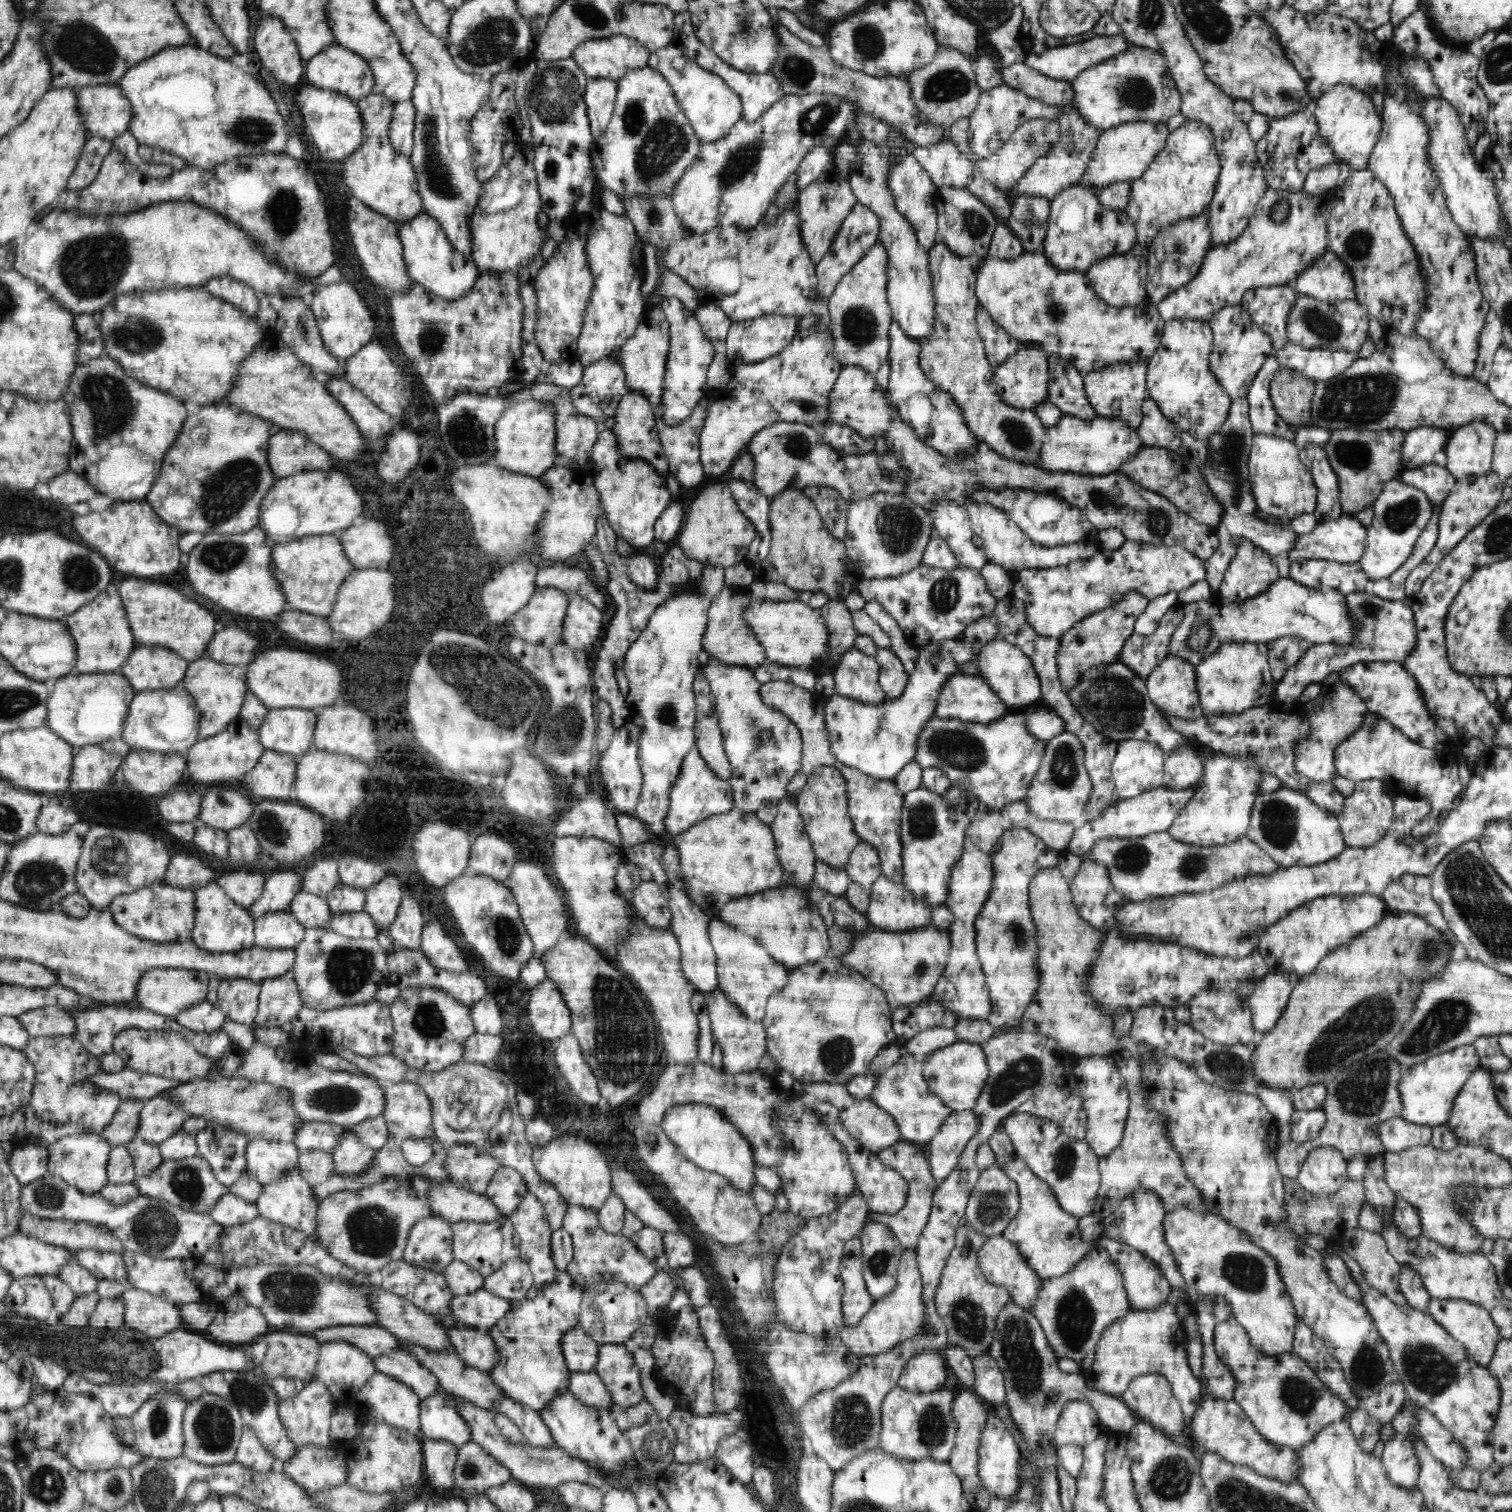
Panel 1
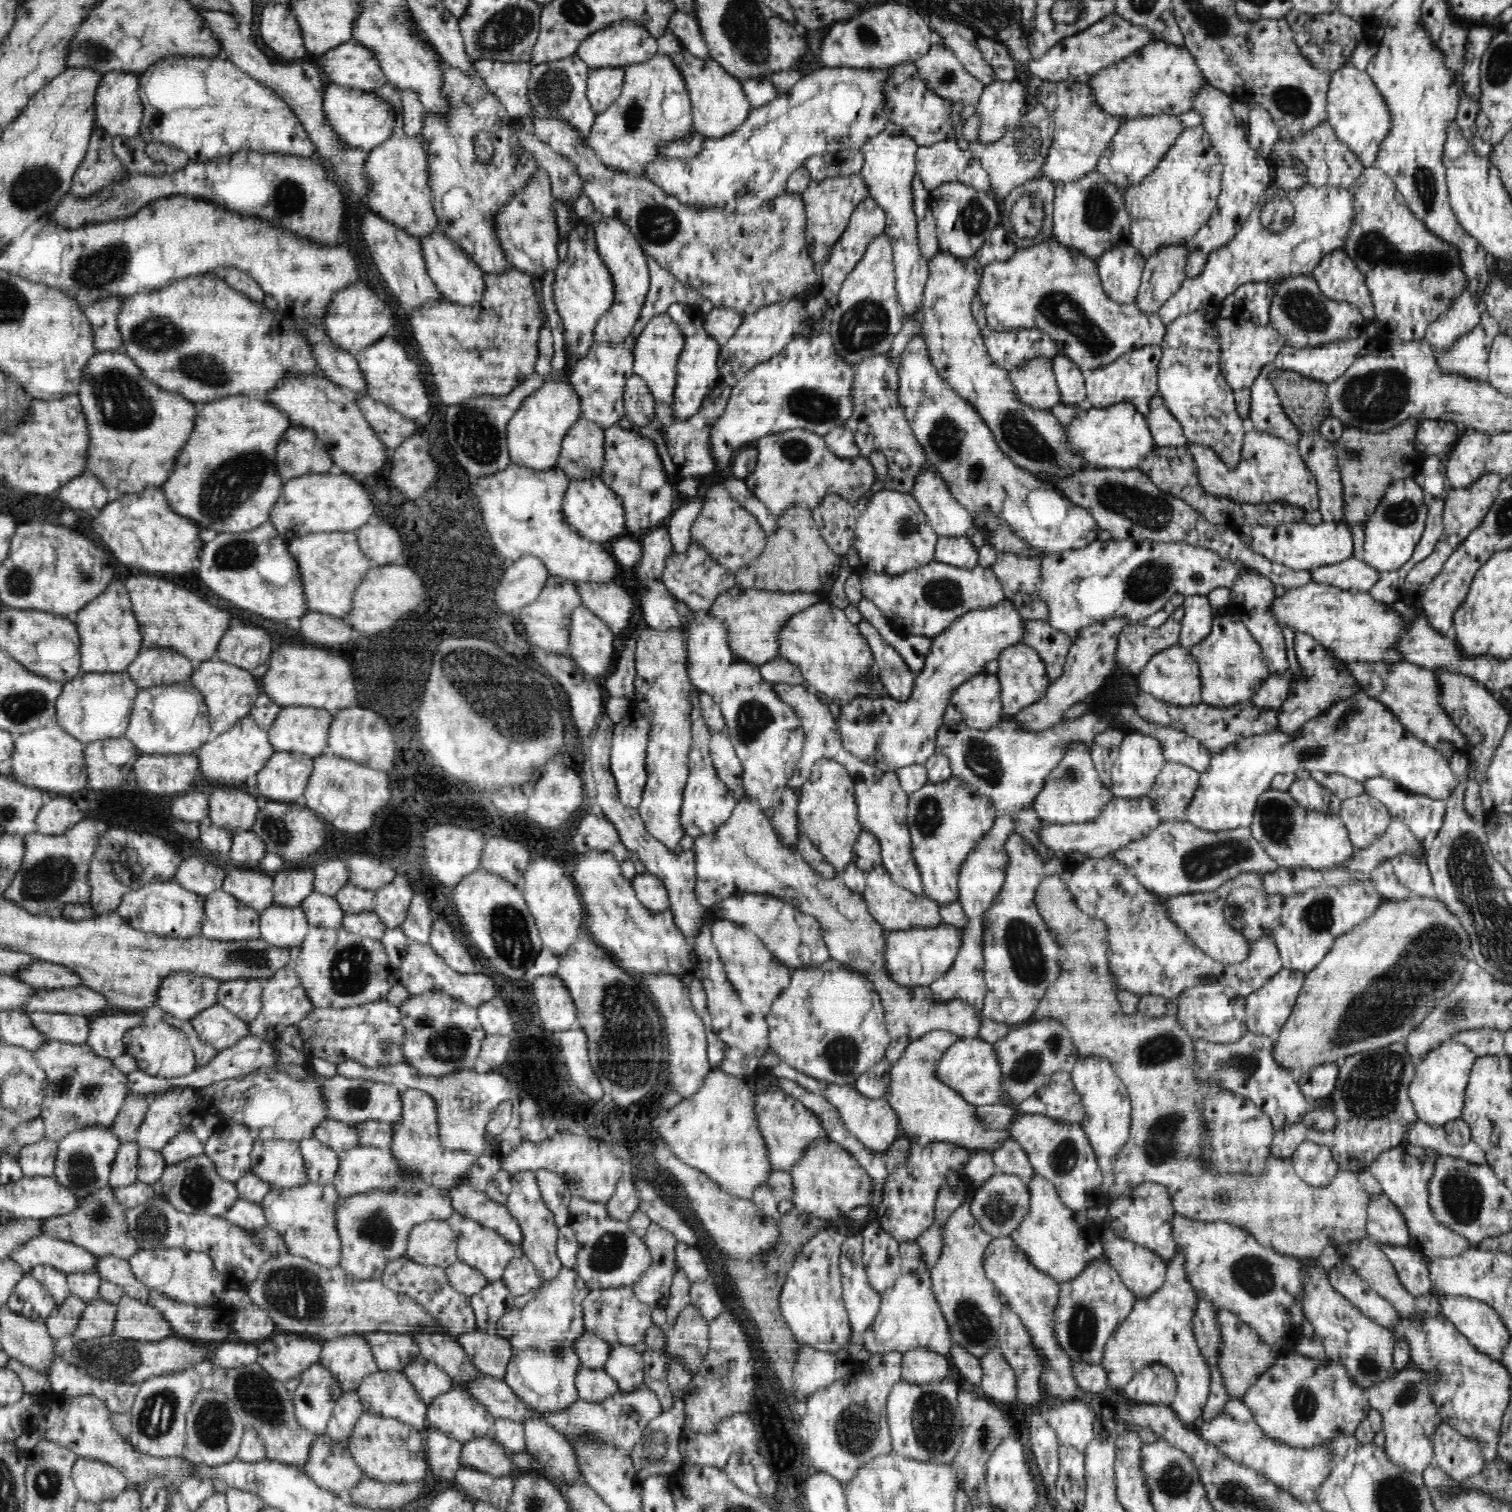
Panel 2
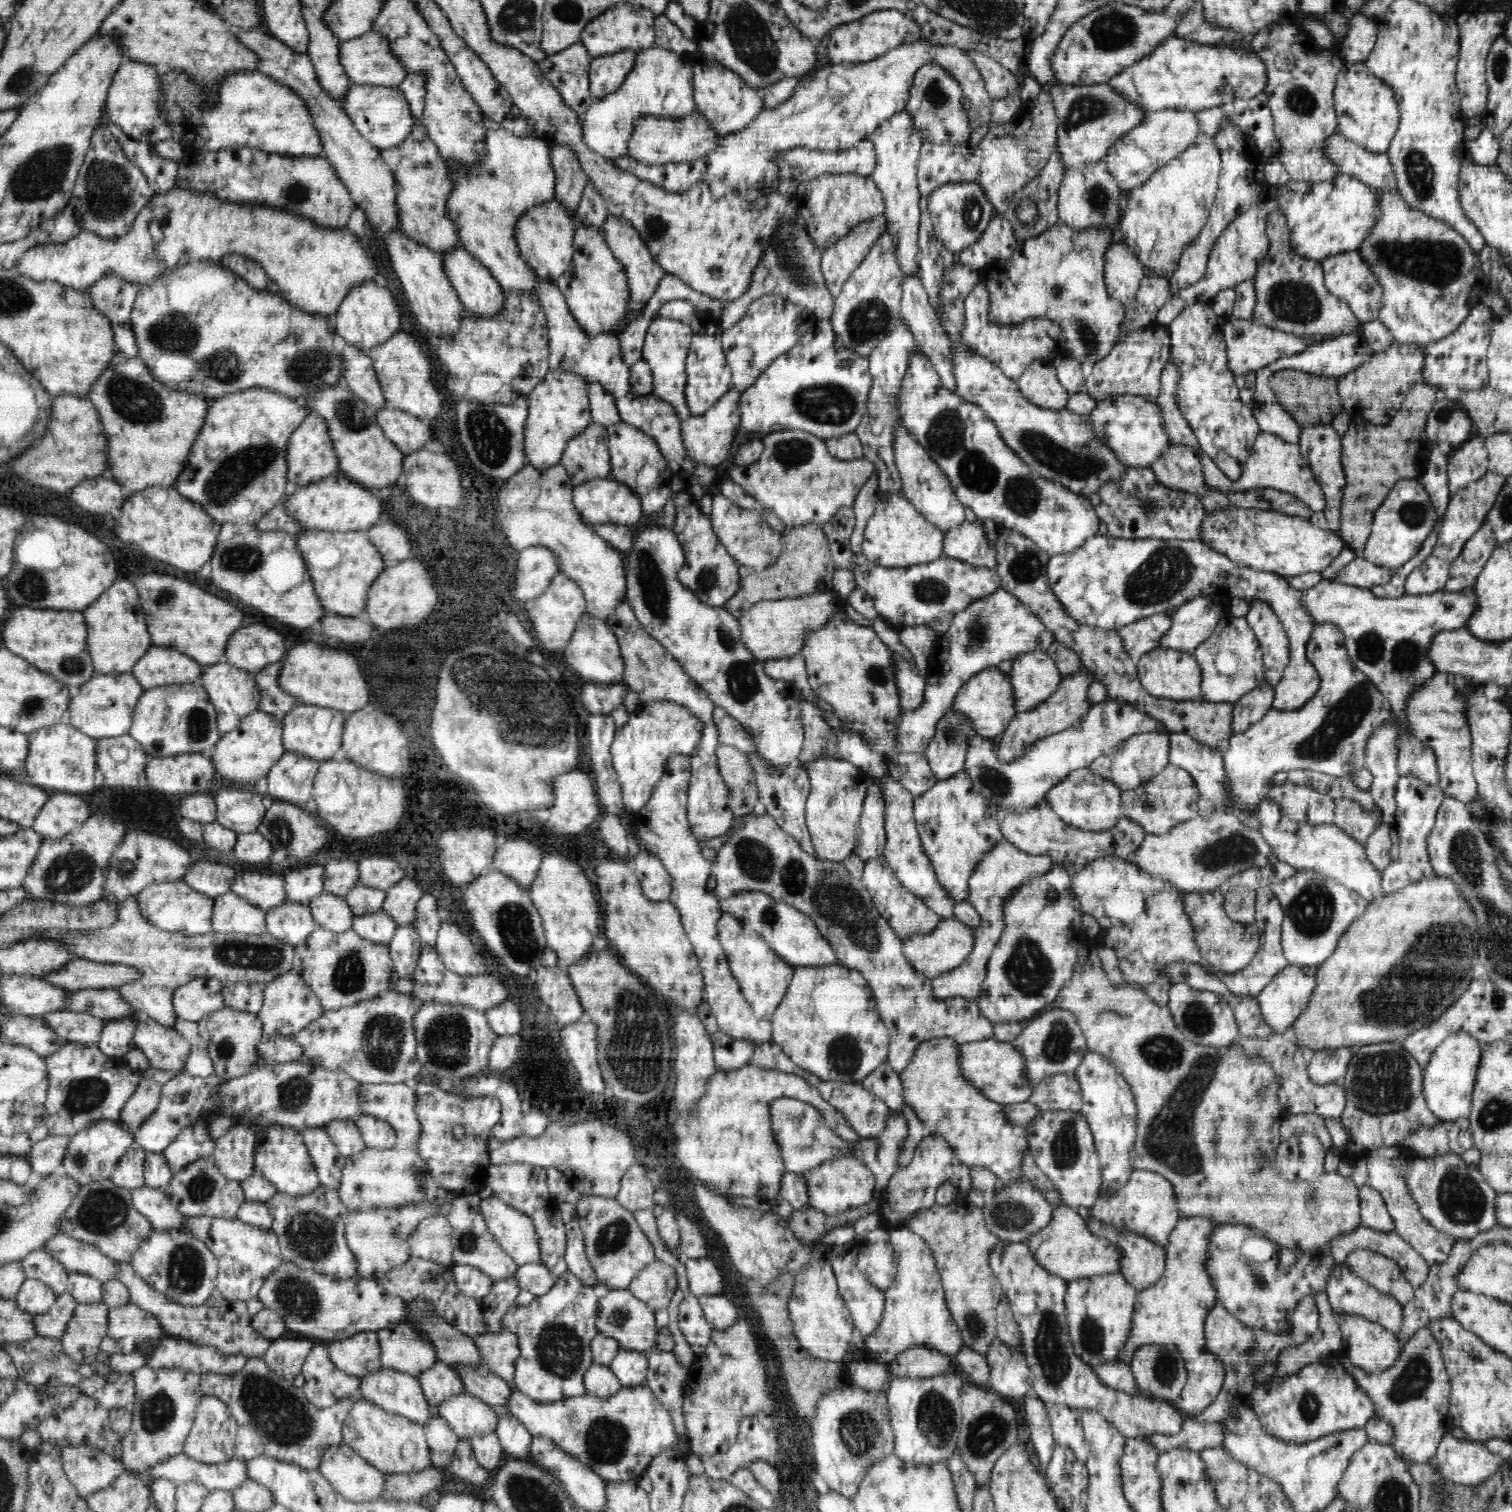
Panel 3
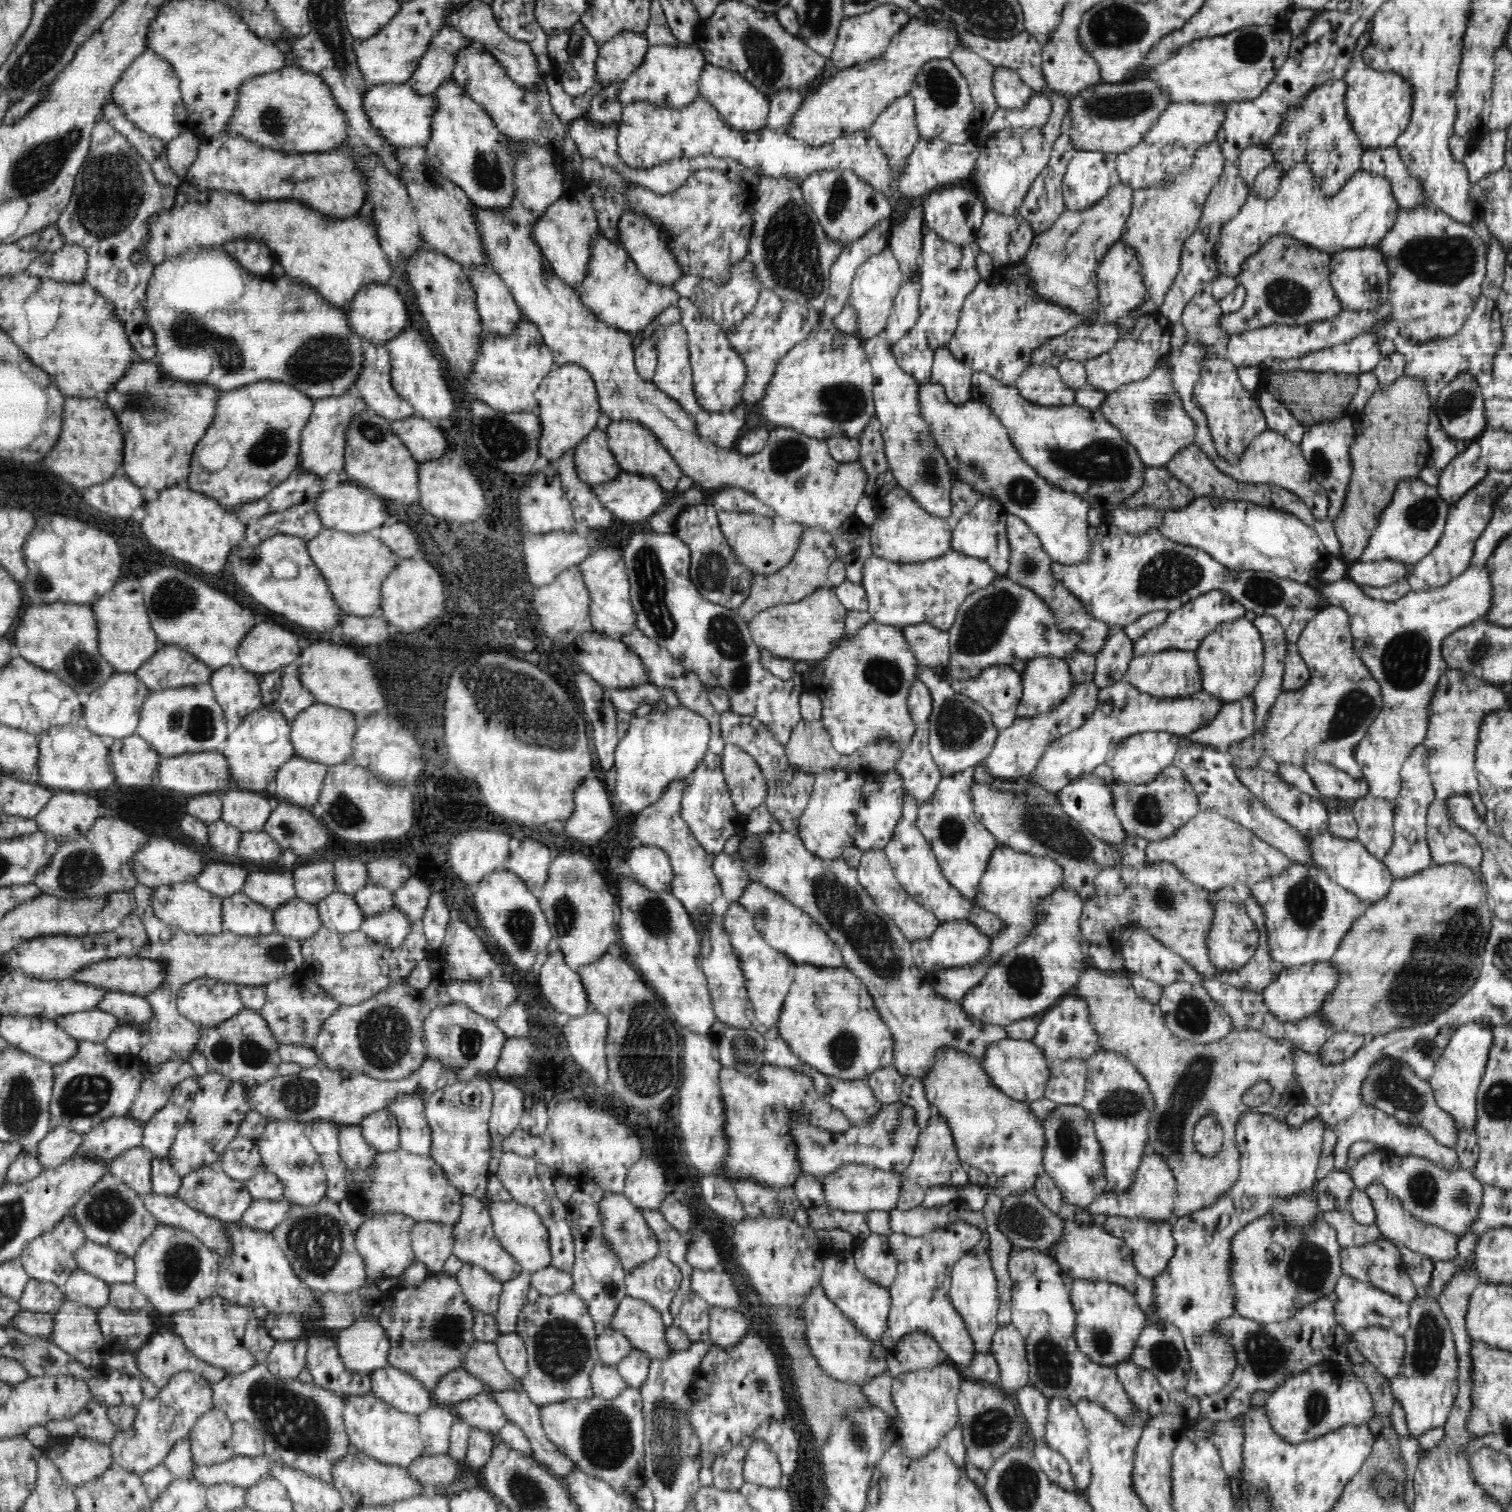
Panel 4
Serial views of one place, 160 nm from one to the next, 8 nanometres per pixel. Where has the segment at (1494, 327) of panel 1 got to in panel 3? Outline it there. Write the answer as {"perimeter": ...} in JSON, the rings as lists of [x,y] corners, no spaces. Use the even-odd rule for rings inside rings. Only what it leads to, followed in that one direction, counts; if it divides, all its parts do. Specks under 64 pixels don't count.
{"perimeter":[[[1480,302],[1469,312],[1462,325],[1447,338],[1422,347],[1424,368],[1422,377],[1426,383],[1437,387],[1447,398],[1457,400],[1462,392],[1483,390],[1489,385],[1489,368],[1487,367],[1487,350],[1491,340],[1492,326],[1499,320],[1494,312]]]}

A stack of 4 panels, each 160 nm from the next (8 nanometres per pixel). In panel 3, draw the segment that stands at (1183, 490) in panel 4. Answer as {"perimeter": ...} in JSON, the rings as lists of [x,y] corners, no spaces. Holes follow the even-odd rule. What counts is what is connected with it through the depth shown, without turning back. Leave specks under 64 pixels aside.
{"perimeter":[[[1127,467],[1119,481],[1103,484],[1089,496],[1089,501],[1099,520],[1106,524],[1108,534],[1126,539],[1197,540],[1205,510],[1202,500],[1195,494],[1168,488],[1158,482],[1150,467]]]}

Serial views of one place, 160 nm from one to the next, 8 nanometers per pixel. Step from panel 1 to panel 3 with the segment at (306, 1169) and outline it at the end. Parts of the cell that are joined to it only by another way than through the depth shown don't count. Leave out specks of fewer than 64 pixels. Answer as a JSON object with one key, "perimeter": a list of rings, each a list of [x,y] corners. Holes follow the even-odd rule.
{"perimeter":[[[325,1127],[306,1128],[302,1133],[321,1186],[337,1191],[347,1158],[338,1152]]]}

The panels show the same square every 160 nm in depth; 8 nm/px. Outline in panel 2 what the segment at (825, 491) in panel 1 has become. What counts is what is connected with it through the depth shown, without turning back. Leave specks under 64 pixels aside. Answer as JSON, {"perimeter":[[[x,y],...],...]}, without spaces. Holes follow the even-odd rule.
{"perimeter":[[[835,494],[825,496],[813,510],[813,519],[823,540],[839,557],[853,545],[857,515],[854,504]]]}

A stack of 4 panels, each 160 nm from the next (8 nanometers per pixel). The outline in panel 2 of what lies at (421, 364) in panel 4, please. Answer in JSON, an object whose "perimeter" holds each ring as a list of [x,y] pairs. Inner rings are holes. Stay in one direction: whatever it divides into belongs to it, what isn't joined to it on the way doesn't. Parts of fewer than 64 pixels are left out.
{"perimeter":[[[384,337],[355,354],[359,369],[365,374],[369,397],[375,402],[388,405],[400,414],[416,420],[426,414],[430,400],[422,376],[420,365],[408,355],[404,344],[395,337]]]}

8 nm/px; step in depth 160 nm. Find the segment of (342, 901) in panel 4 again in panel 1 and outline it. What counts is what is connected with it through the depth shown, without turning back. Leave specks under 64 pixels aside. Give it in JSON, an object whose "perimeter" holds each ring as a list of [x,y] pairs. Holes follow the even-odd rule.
{"perimeter":[[[304,890],[291,900],[289,907],[298,923],[306,929],[327,929],[334,916],[330,911],[327,897],[310,894]]]}

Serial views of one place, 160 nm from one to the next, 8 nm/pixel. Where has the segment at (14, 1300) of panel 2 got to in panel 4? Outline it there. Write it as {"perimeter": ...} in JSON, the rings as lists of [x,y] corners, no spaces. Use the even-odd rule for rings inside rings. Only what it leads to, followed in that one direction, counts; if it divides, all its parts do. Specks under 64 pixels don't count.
{"perimeter":[[[30,1279],[18,1301],[23,1310],[56,1314],[66,1302],[63,1288],[50,1282]]]}

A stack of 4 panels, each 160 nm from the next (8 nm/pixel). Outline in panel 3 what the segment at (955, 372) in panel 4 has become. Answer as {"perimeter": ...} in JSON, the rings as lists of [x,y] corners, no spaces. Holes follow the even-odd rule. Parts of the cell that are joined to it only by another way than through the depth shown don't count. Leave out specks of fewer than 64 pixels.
{"perimeter":[[[909,273],[903,276],[902,282],[902,301],[900,308],[900,318],[906,323],[906,327],[912,331],[916,346],[921,348],[921,352],[924,353],[928,360],[932,363],[932,367],[938,373],[940,381],[942,381],[942,387],[951,390],[953,394],[958,394],[955,376],[954,376],[954,355],[953,348],[951,347],[952,341],[943,330],[940,322],[940,318],[936,316],[932,306],[929,302],[928,294],[922,285],[919,273]]]}

